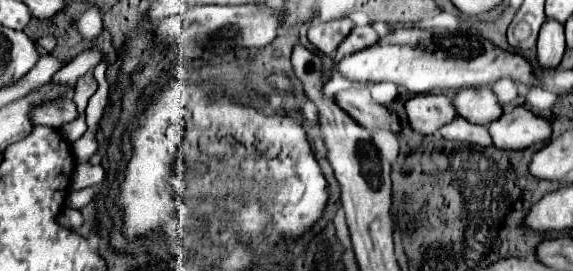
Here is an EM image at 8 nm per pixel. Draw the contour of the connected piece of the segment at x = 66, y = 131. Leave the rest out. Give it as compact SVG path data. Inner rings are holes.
M85 116L77 118L75 122L69 122L69 124L61 126L59 130L61 130L61 134L63 134L69 142L75 142L75 140L81 138L81 134L87 130L87 126L85 126Z

